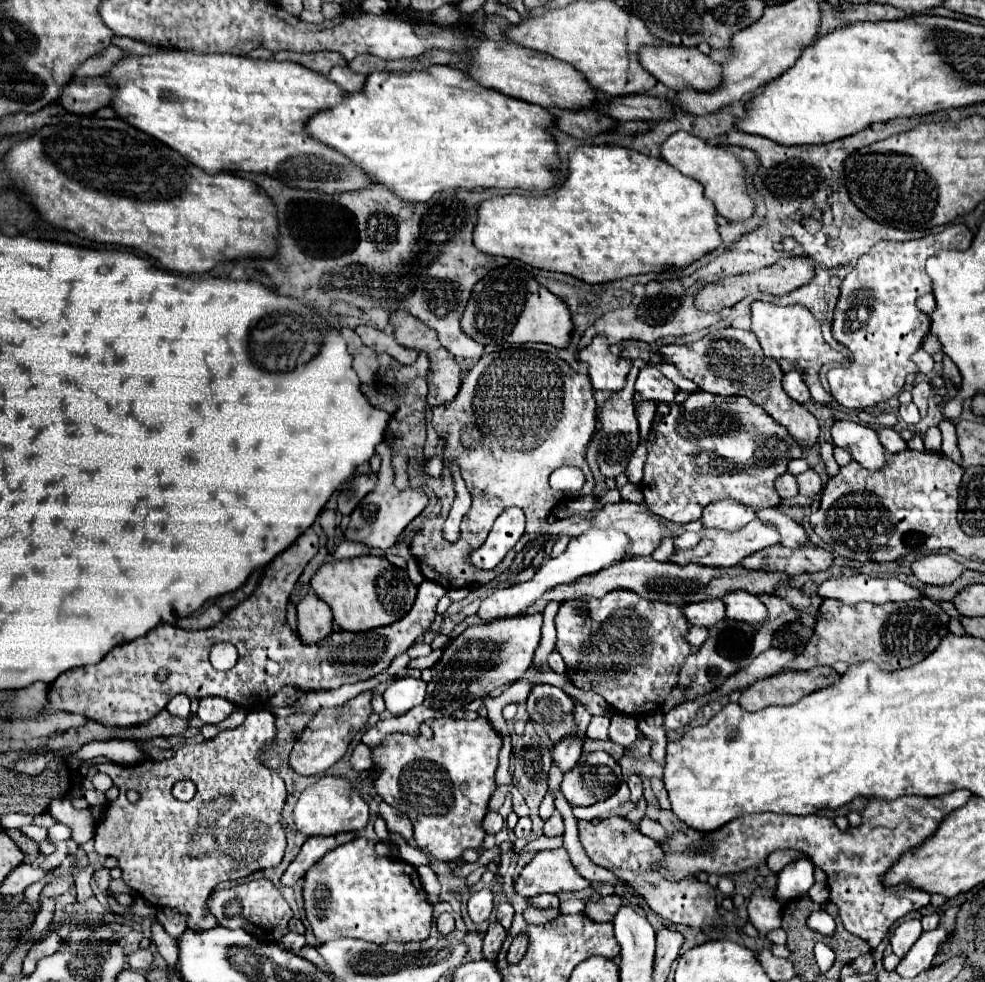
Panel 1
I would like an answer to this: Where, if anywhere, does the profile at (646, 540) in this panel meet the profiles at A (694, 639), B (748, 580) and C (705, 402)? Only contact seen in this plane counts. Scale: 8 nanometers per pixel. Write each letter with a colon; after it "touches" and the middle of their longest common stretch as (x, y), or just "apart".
A: apart
B: touches (640, 555)
C: touches (651, 509)

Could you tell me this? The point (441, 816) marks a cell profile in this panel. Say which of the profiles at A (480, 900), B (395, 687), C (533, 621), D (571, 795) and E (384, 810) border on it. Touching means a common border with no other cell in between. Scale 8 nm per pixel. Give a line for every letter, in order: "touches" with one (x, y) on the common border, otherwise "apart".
A: apart
B: apart
C: touches (394, 732)
D: apart
E: touches (401, 812)

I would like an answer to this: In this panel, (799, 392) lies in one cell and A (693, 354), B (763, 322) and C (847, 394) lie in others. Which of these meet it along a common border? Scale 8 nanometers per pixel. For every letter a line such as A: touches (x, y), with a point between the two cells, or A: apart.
A: touches (787, 393)
B: touches (796, 369)
C: apart

